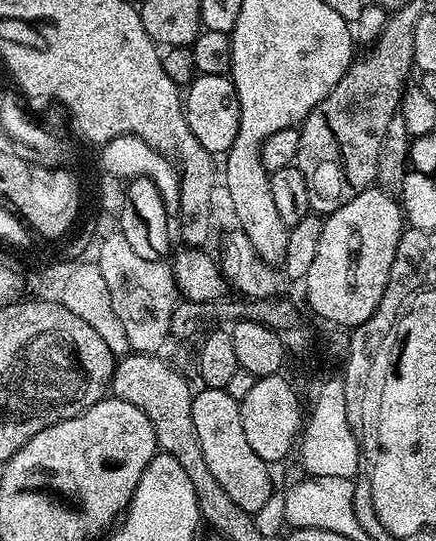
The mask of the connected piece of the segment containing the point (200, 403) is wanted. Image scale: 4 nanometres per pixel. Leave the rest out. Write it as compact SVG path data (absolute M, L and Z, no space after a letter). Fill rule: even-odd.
M200 388L193 399L193 427L197 427L197 439L201 442L201 452L205 454L213 479L221 483L225 495L237 503L245 512L259 515L271 501L271 473L268 462L261 459L249 447L245 430L241 428L239 402L226 389ZM201 390L201 391L200 391Z

